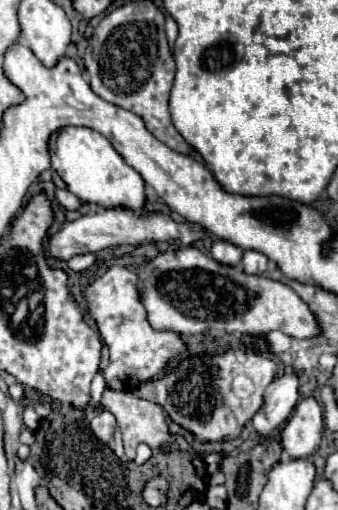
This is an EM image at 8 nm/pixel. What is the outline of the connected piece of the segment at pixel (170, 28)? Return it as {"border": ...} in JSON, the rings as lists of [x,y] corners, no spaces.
{"border":[[[170,16],[166,17],[165,31],[169,42],[169,46],[171,48],[171,52],[172,54],[174,54],[174,44],[178,36],[178,26],[175,20]]]}

